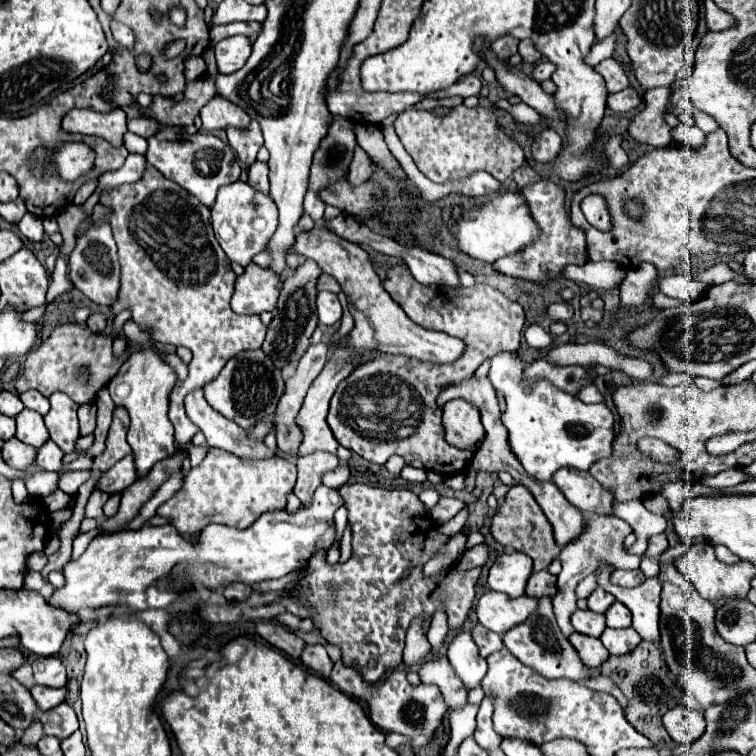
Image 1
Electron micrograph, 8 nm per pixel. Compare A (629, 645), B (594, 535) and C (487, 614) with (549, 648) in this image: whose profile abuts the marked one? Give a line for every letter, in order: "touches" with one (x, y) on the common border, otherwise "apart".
A: apart
B: touches (556, 620)
C: touches (523, 620)

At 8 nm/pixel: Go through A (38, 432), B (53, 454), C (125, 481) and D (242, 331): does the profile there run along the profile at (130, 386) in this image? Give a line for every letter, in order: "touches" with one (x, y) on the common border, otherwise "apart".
A: apart
B: apart
C: touches (134, 465)
D: touches (169, 417)

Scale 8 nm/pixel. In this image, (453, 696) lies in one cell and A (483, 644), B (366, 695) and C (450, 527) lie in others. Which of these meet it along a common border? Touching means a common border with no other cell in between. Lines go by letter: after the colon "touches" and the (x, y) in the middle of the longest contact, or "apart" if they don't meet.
A: apart
B: touches (440, 691)
C: apart

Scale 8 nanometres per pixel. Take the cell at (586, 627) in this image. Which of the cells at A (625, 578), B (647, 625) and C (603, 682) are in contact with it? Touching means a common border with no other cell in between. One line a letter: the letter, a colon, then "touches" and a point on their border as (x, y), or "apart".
A: apart
B: apart
C: apart

